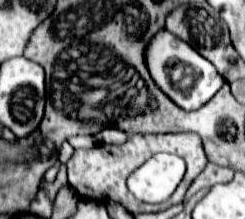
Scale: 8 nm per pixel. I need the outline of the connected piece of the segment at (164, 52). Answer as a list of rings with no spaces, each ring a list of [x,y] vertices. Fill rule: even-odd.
[[[160,30],[160,34],[156,34],[156,36],[152,38],[152,42],[148,44],[146,64],[148,64],[148,70],[150,70],[152,78],[154,78],[154,82],[158,84],[158,88],[160,88],[174,104],[178,104],[182,110],[198,110],[198,108],[202,108],[202,106],[224,86],[224,78],[216,72],[216,68],[214,68],[206,58],[202,58],[192,46],[188,46],[188,44],[182,42],[180,38],[172,36],[168,30]],[[176,64],[180,64],[180,70],[182,70],[182,74],[184,74],[182,78],[178,78],[178,74],[174,74],[174,72],[180,72],[180,70],[174,68]]]

